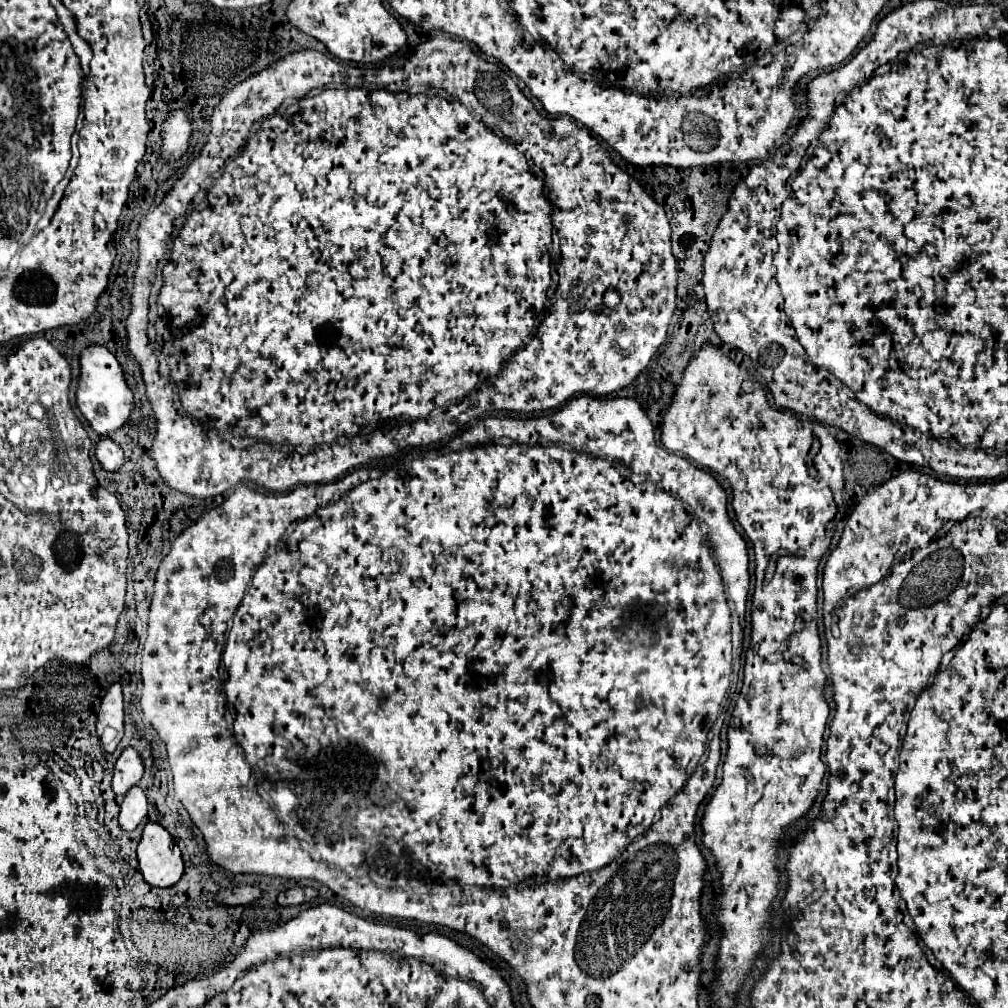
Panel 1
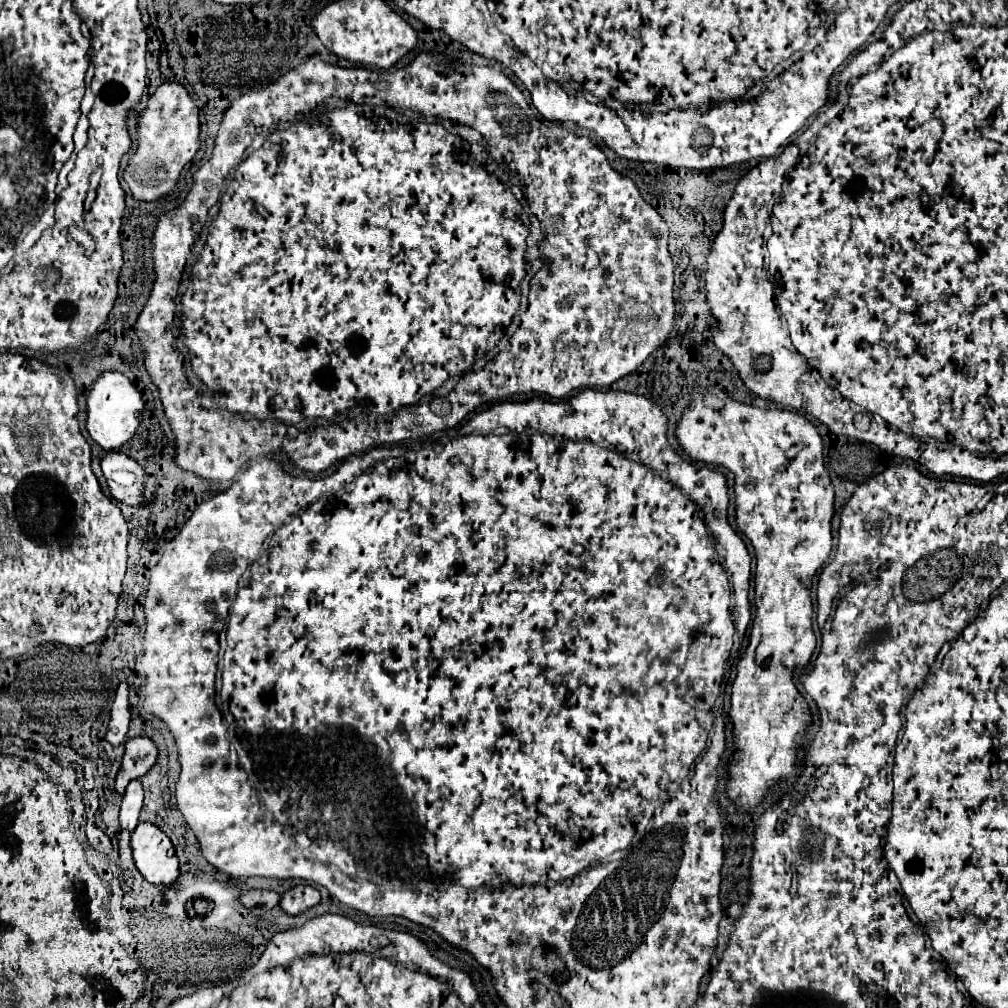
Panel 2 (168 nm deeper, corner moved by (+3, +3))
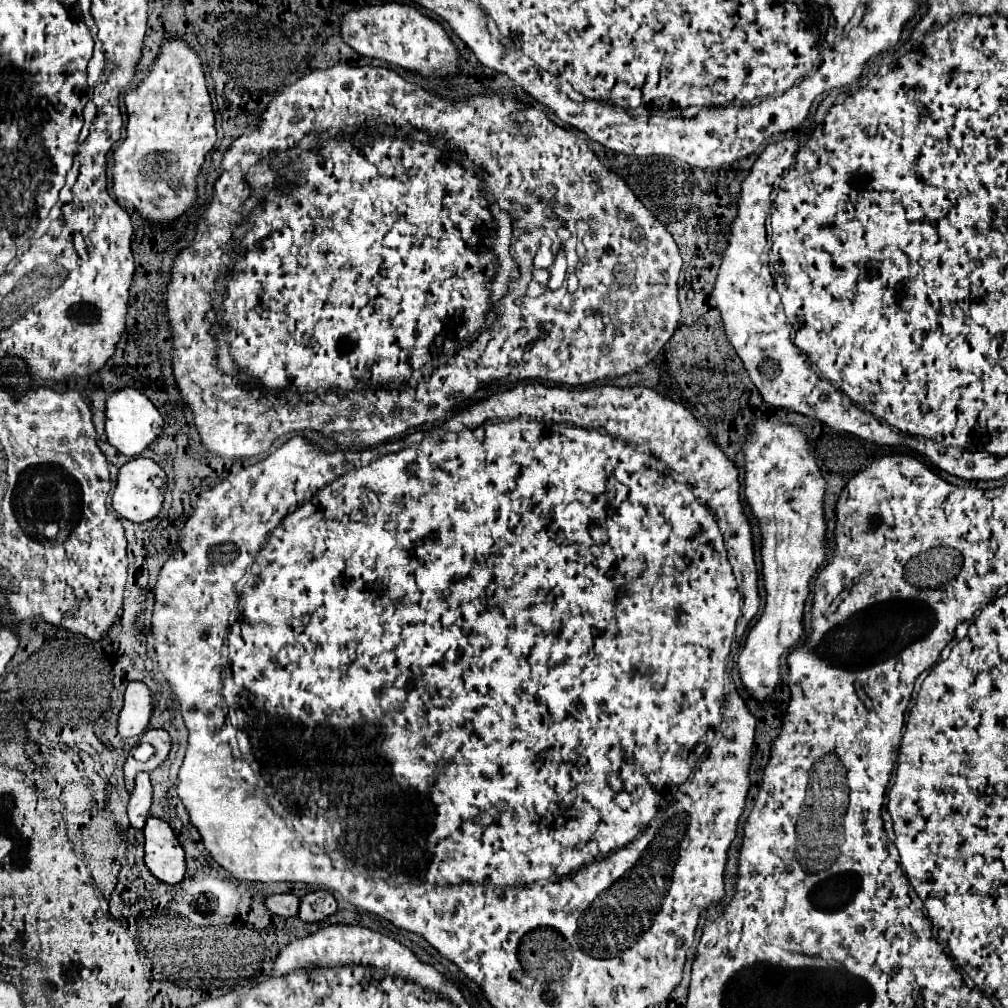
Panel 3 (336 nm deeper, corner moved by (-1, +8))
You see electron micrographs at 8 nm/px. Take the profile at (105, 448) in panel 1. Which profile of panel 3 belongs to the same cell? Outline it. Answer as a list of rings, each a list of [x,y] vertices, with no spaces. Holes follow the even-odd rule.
[[[134,457],[128,463],[124,463],[116,477],[116,489],[112,495],[112,507],[126,519],[134,523],[148,521],[158,515],[164,501],[164,489],[166,489],[166,473],[148,457]]]

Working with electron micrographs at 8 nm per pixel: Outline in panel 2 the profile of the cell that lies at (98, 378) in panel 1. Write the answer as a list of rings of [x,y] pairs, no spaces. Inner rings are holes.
[[[104,372],[88,392],[88,434],[104,450],[120,450],[138,430],[144,402],[134,384],[120,372]]]

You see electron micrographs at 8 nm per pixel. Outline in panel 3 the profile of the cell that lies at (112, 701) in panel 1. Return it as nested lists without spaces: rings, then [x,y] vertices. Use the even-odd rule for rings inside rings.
[[[130,681],[124,693],[124,707],[118,715],[118,733],[122,737],[138,737],[150,721],[150,689],[140,681]]]

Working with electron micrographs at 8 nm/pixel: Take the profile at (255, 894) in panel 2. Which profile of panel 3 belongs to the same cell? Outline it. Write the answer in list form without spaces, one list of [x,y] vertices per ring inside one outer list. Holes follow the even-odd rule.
[[[280,893],[280,895],[270,895],[266,897],[266,907],[276,913],[276,915],[282,915],[282,917],[290,917],[290,915],[296,915],[298,913],[298,903],[300,899],[292,893]]]

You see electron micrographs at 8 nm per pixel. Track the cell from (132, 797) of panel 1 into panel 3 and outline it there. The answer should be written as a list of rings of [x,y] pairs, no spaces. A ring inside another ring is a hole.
[[[138,773],[136,787],[130,793],[130,803],[128,803],[128,819],[134,829],[144,827],[144,821],[150,809],[150,801],[152,801],[152,785],[148,779],[148,773]]]

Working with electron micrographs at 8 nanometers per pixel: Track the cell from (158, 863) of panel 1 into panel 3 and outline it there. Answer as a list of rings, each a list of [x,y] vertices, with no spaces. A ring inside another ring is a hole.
[[[148,817],[144,825],[144,863],[162,883],[180,883],[184,877],[184,849],[170,825],[162,819]]]

